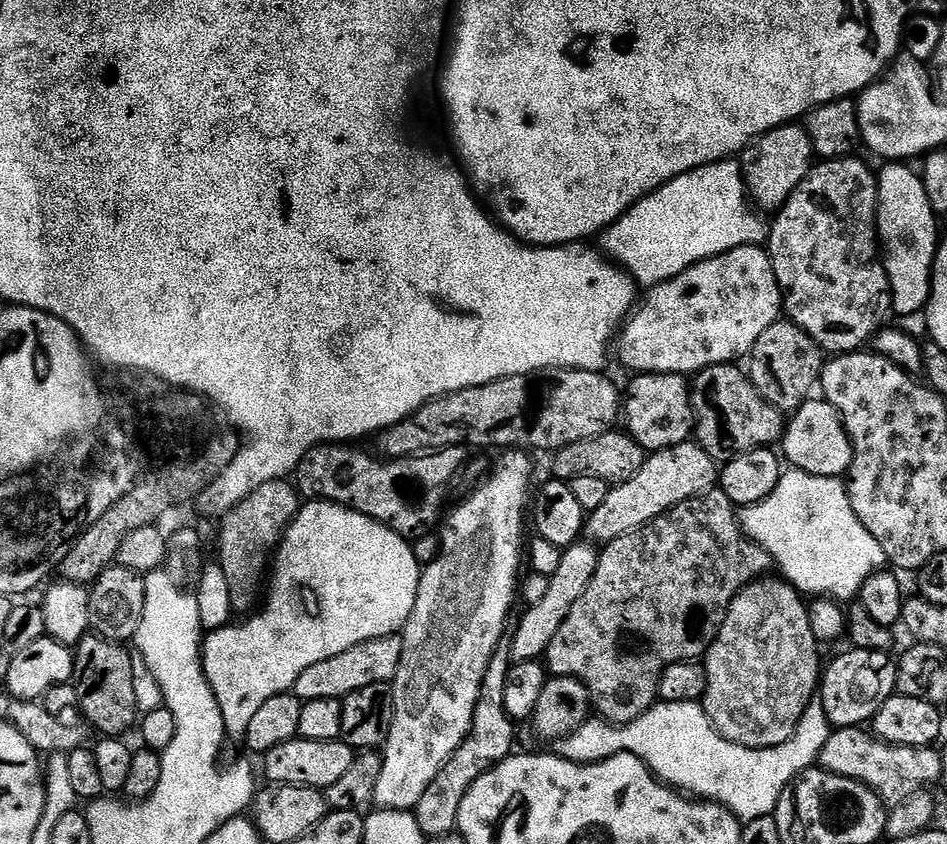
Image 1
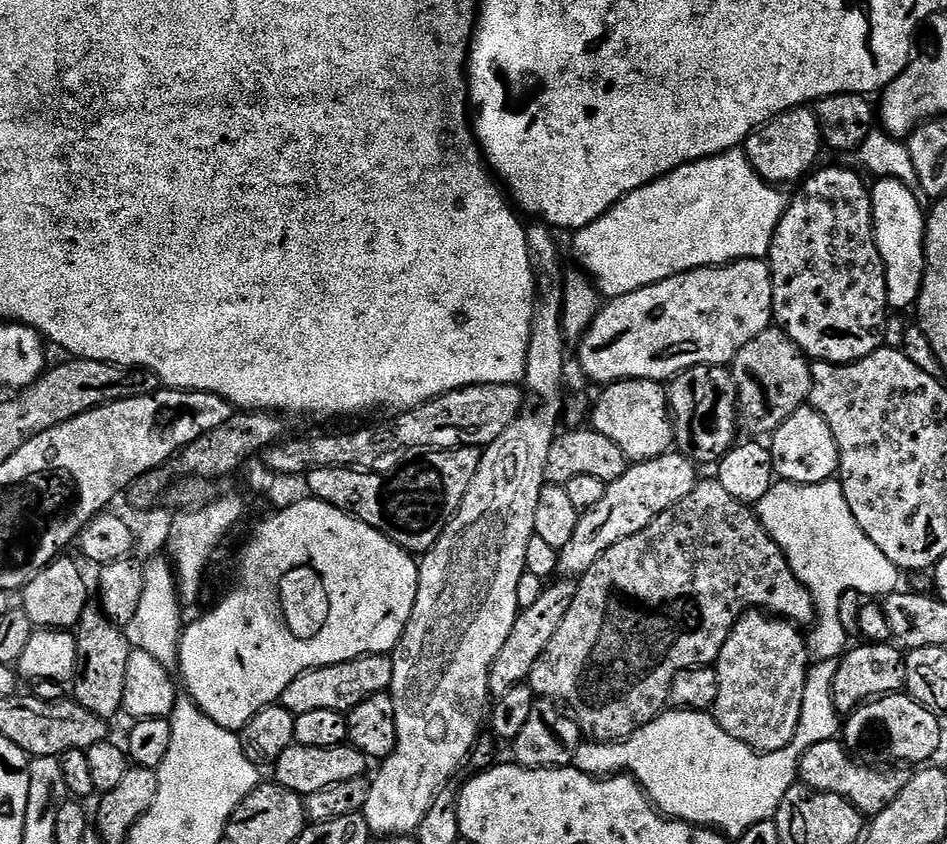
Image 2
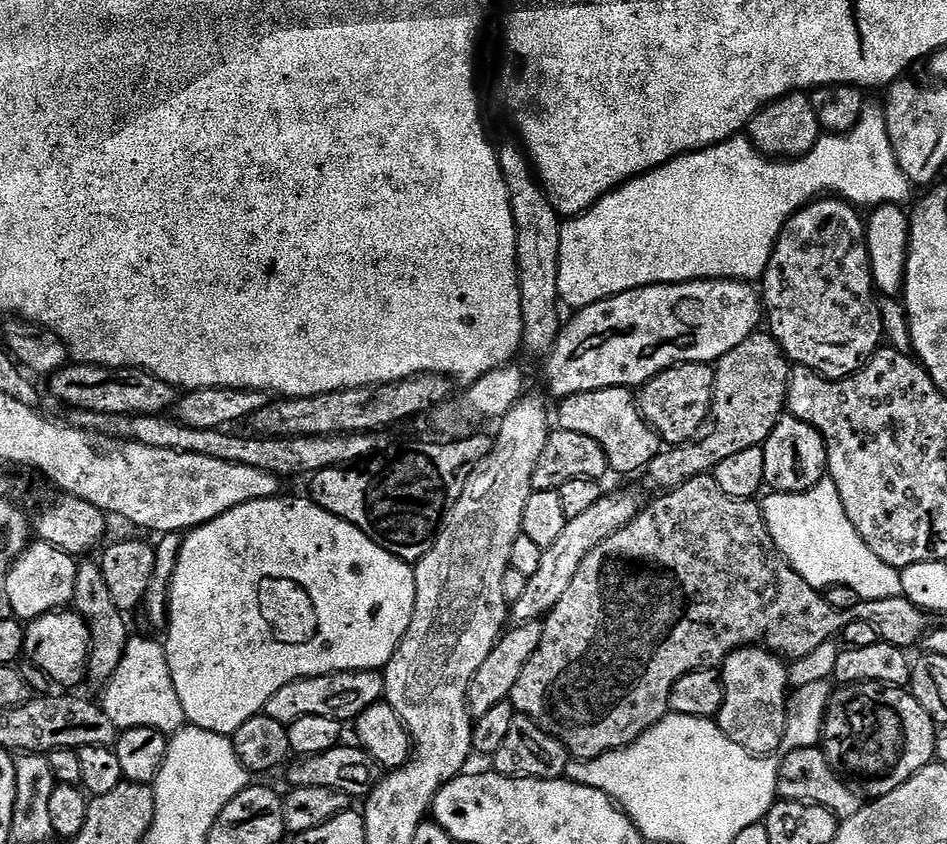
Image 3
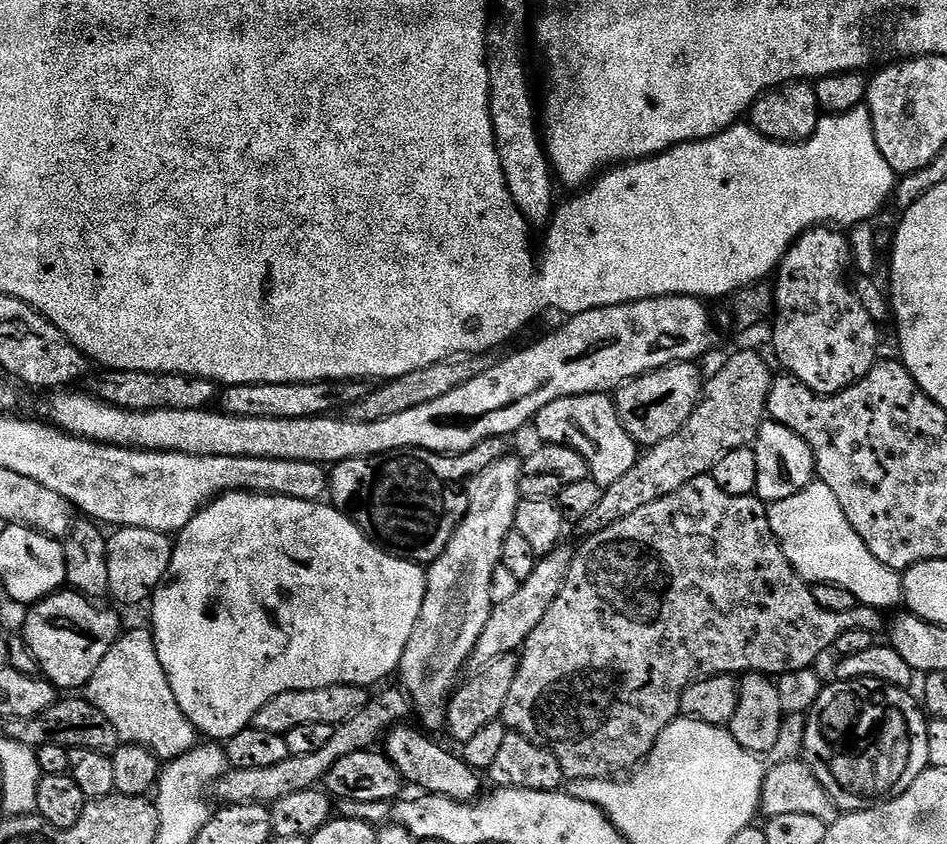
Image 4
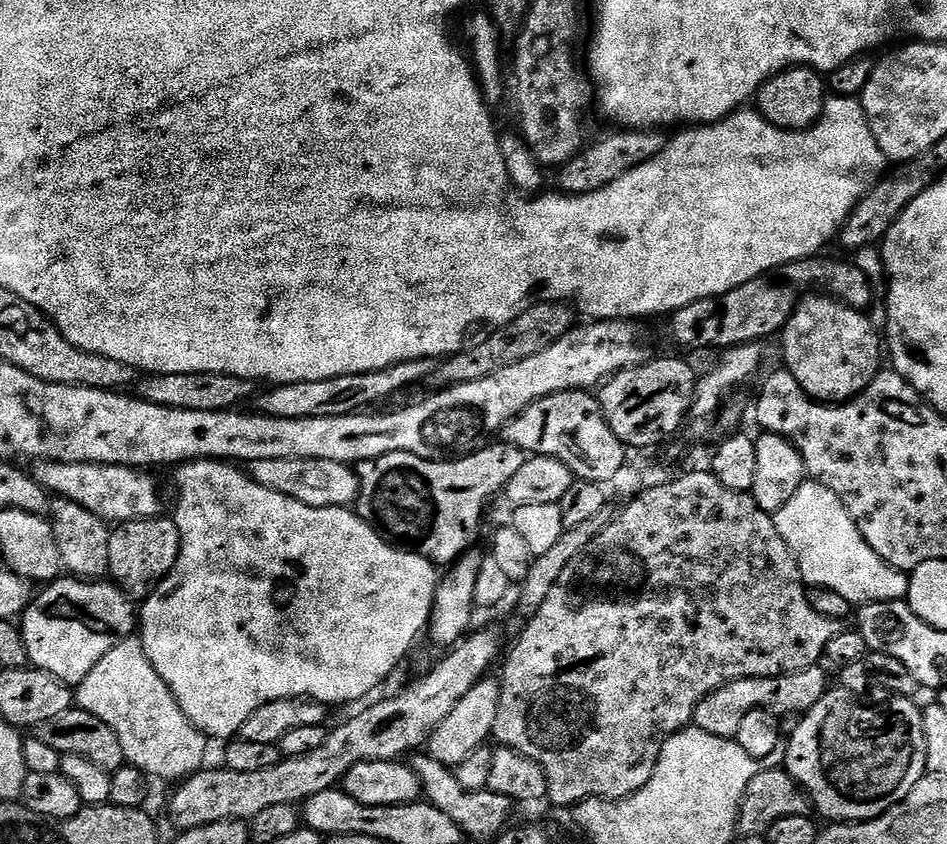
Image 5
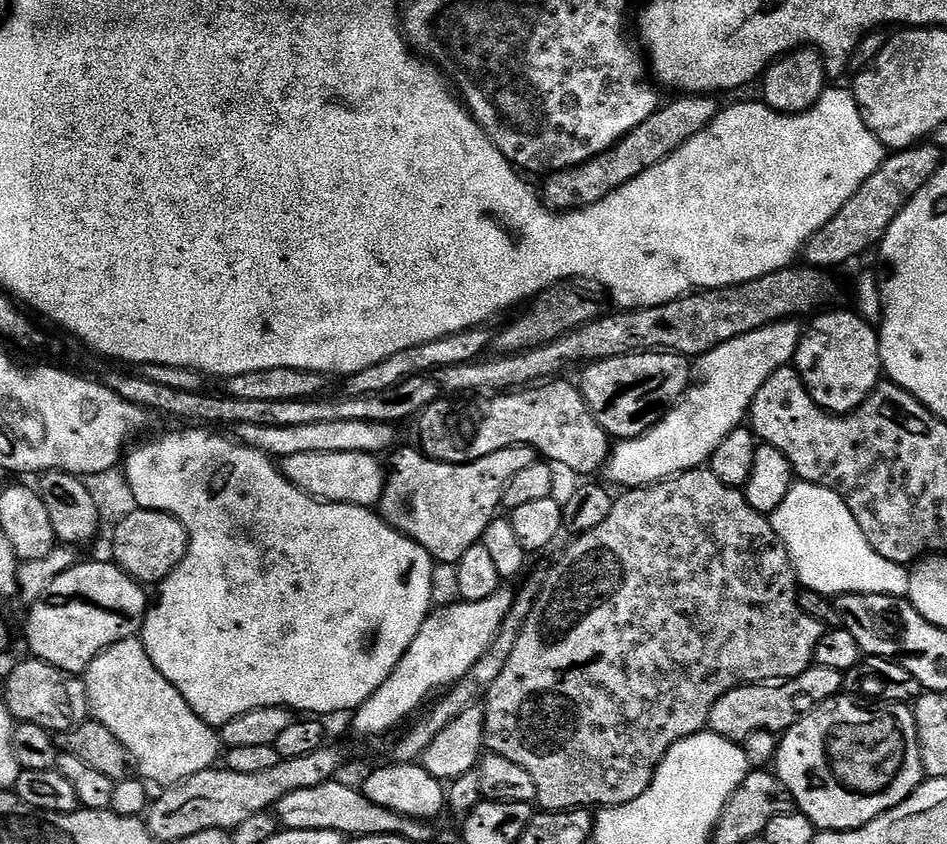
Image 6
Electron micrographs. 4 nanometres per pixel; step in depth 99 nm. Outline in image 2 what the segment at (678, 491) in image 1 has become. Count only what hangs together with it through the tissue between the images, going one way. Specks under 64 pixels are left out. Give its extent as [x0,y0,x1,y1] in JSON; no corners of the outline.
[559,450,698,578]

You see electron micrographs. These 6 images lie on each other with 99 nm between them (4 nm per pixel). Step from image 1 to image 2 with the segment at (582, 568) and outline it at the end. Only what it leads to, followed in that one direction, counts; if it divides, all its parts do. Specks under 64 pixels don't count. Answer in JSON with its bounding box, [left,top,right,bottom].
[488,579,576,697]

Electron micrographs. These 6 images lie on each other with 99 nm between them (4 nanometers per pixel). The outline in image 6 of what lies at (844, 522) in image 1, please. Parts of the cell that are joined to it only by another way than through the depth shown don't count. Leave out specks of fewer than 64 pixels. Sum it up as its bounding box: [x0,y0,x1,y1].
[770,483,909,598]

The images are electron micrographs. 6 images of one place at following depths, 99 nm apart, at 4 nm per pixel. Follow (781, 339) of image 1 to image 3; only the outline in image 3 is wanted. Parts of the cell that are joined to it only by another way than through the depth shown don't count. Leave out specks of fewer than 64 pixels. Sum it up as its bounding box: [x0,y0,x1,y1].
[646,330,790,490]

